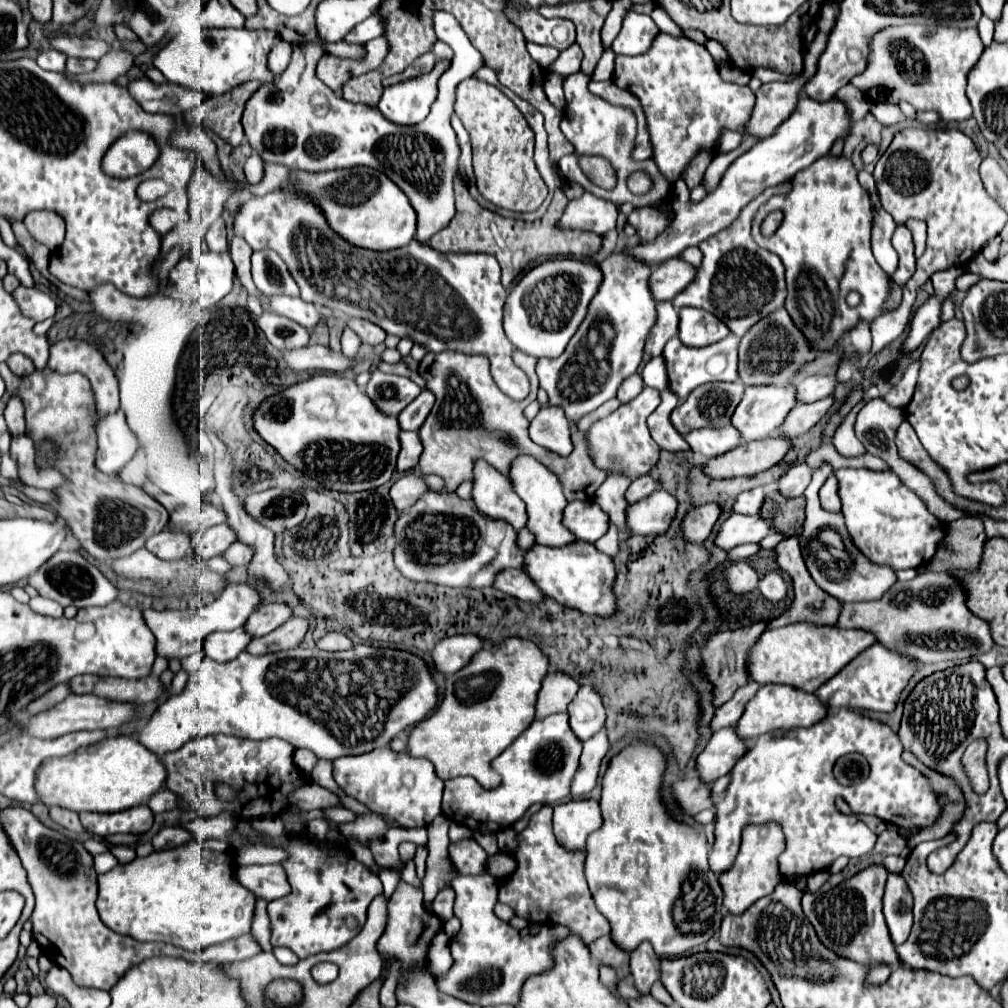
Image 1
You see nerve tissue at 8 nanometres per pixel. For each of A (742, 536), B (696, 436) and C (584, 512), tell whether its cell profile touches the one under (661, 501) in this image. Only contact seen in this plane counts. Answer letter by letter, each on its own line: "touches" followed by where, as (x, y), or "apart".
A: apart
B: apart
C: apart

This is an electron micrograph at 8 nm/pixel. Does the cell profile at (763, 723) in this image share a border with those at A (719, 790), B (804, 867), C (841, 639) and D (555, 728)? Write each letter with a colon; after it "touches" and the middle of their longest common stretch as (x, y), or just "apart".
A: apart
B: touches (792, 728)
C: touches (789, 684)
D: apart

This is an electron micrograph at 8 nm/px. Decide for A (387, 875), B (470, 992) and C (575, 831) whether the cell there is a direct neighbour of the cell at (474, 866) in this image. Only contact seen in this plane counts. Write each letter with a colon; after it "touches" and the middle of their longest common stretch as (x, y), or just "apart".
A: apart
B: touches (471, 874)
C: apart

